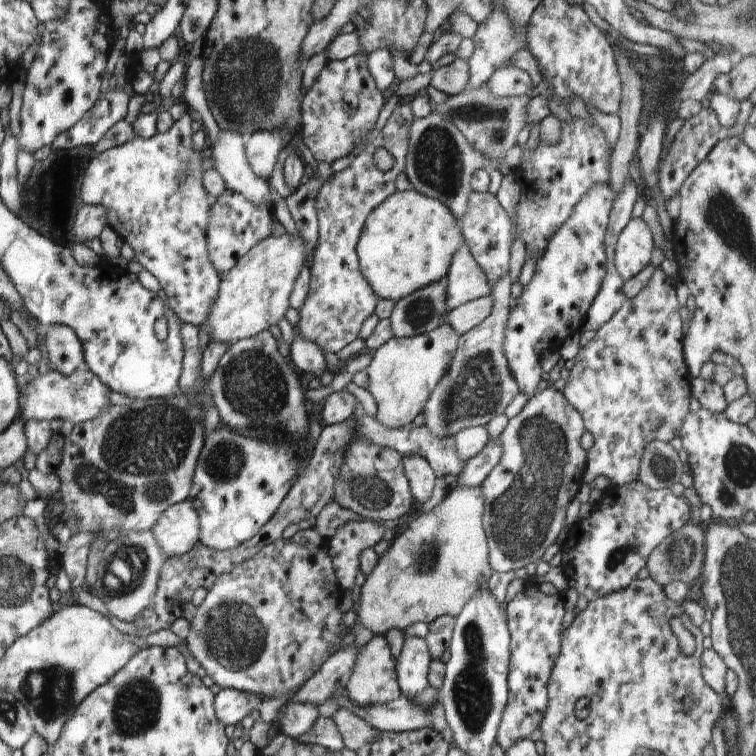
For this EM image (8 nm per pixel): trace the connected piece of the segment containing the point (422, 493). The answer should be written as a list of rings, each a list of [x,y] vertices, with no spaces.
[[[418,455],[403,457],[403,467],[411,485],[413,498],[416,498],[418,502],[423,504],[432,494],[435,484],[438,481],[435,472],[428,464],[428,461]]]

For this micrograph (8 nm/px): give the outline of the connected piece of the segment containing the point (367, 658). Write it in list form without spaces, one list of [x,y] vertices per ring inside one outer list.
[[[374,635],[358,651],[356,662],[344,688],[349,699],[357,707],[367,707],[368,705],[381,705],[398,698],[402,692],[398,686],[395,661],[385,637],[383,635]]]

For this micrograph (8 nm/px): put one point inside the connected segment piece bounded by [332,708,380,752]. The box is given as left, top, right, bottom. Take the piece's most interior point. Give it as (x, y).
(354, 731)

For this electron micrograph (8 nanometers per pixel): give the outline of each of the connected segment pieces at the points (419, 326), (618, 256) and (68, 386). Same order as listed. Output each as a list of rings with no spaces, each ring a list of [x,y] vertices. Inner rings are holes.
[[[444,277],[397,300],[389,317],[392,337],[428,334],[446,322],[447,284]]]
[[[642,217],[631,218],[619,234],[613,261],[624,281],[636,276],[650,263],[654,241]]]
[[[82,363],[72,374],[65,375],[64,373],[58,372],[57,370],[50,369],[46,374],[38,373],[35,378],[28,382],[22,381],[19,384],[19,414],[20,418],[24,421],[28,419],[51,421],[51,420],[63,420],[72,421],[76,423],[83,423],[87,420],[92,420],[99,415],[104,407],[108,404],[108,394],[112,392],[107,385],[102,384],[102,381],[88,370],[86,364]]]

